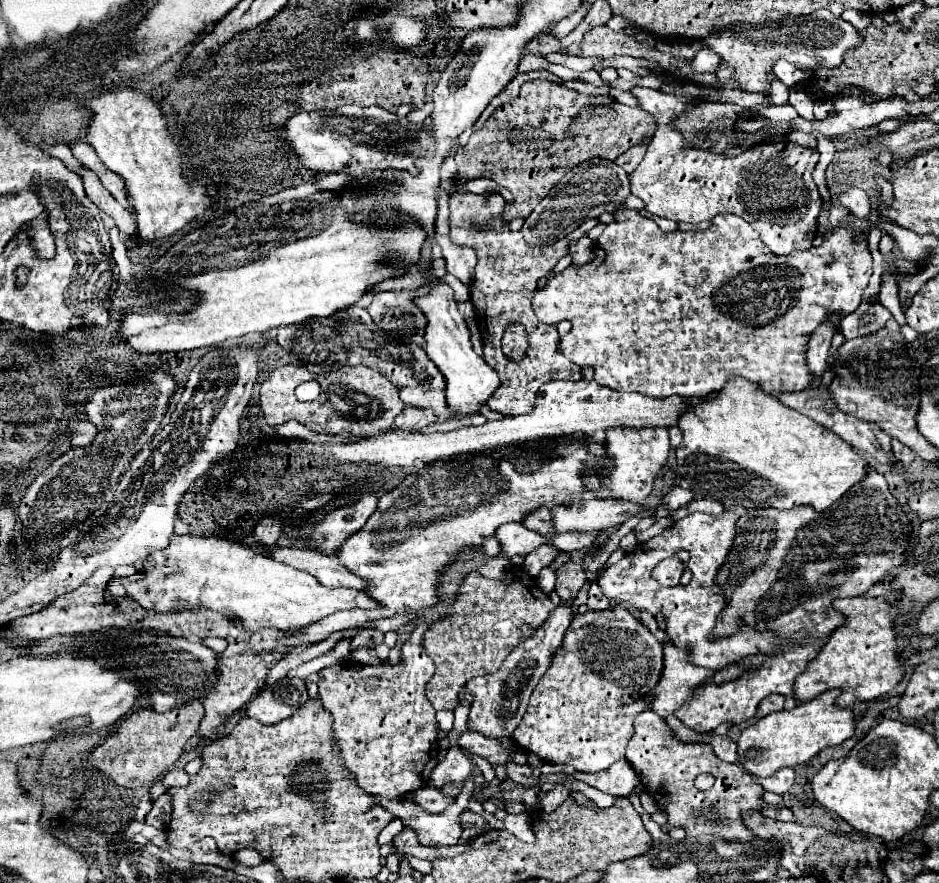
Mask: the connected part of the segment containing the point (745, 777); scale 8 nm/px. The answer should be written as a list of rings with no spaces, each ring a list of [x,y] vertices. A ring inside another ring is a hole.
[[[643,709],[635,717],[633,727],[635,733],[627,745],[627,759],[633,763],[641,783],[657,801],[659,809],[667,813],[669,825],[663,827],[665,833],[669,833],[671,827],[681,825],[689,837],[719,835],[731,841],[755,839],[751,831],[741,823],[743,811],[759,809],[763,805],[763,789],[753,783],[749,773],[737,767],[737,763],[725,763],[717,759],[711,745],[677,741],[673,737],[673,731],[659,715],[655,715],[653,709]],[[701,773],[711,773],[715,777],[715,785],[707,791],[695,787],[695,777]]]

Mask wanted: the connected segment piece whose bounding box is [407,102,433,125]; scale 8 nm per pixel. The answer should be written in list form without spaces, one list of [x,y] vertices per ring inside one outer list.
[[[433,103],[425,104],[422,109],[414,110],[410,112],[407,117],[413,125],[422,123],[427,117],[429,117],[433,110]]]

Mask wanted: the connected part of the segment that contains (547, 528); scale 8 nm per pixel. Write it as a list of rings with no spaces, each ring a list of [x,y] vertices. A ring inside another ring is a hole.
[[[537,509],[537,511],[533,511],[529,517],[527,517],[527,521],[525,521],[525,527],[527,529],[531,529],[531,531],[537,531],[539,535],[543,535],[545,539],[549,539],[549,537],[555,537],[557,533],[553,531],[553,521],[551,521],[551,511],[549,509]]]

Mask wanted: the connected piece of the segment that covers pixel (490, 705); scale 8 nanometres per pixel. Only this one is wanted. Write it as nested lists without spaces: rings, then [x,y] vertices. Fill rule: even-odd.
[[[559,605],[531,639],[519,643],[505,657],[503,665],[495,673],[467,681],[465,687],[473,695],[473,703],[471,703],[469,717],[467,717],[469,731],[477,731],[485,735],[487,739],[503,739],[503,737],[509,739],[511,737],[511,733],[517,729],[519,721],[525,715],[525,709],[527,709],[527,703],[529,703],[529,697],[535,685],[541,681],[545,671],[551,667],[553,655],[561,649],[565,629],[569,627],[569,623],[571,623],[571,607]]]

